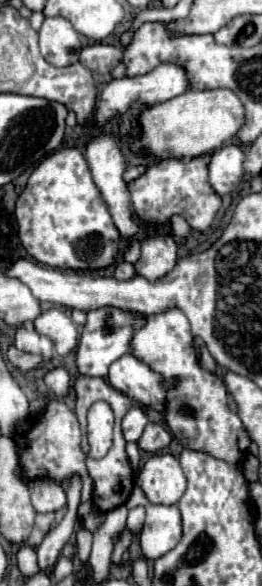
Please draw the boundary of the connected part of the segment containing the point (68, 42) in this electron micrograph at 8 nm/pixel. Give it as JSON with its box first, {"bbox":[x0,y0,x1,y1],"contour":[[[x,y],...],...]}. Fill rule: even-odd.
{"bbox":[38,17,82,67],"contour":[[[64,17],[46,19],[38,35],[40,35],[40,53],[50,65],[68,67],[78,61],[82,41],[68,19]]]}

